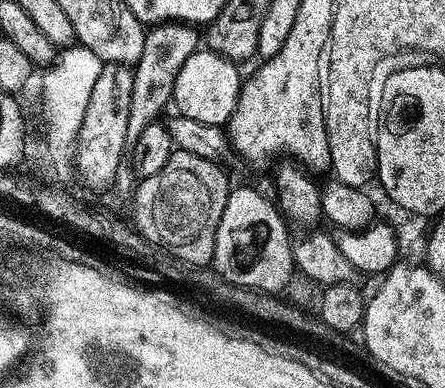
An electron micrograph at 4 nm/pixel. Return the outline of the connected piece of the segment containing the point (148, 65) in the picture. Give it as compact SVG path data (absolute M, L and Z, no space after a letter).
M167 20L162 24L155 24L145 33L145 44L141 52L141 60L133 67L135 79L131 82L129 105L127 108L127 132L134 136L141 132L150 122L156 121L159 112L169 106L175 92L177 72L185 64L185 60L193 52L191 37L196 27L184 24L179 20Z

